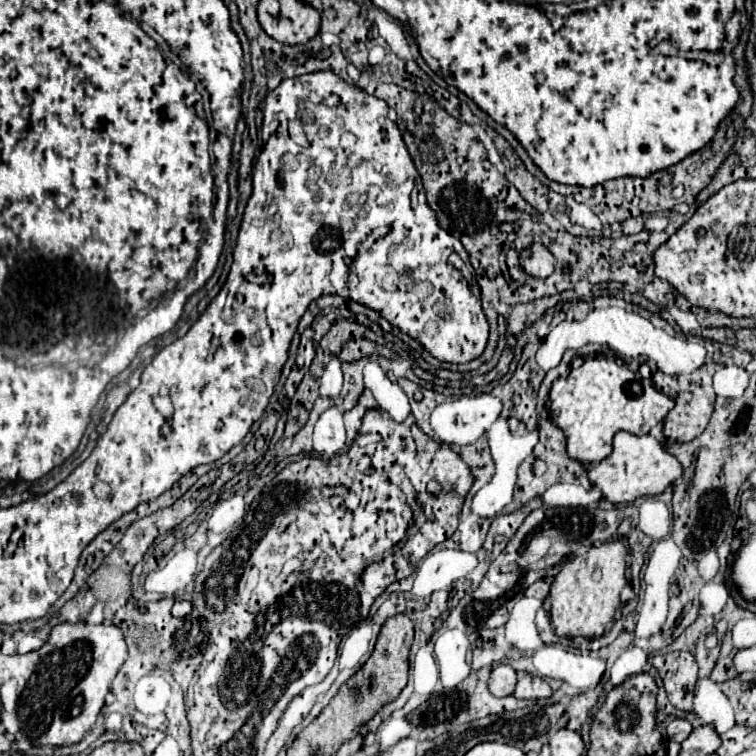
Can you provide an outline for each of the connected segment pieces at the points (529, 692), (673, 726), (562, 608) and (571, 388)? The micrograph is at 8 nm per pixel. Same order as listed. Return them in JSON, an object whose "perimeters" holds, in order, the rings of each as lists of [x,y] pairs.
{"perimeters":[[[[524,673],[518,677],[516,689],[514,689],[516,699],[542,699],[550,695],[552,695],[552,689],[542,677],[530,675],[530,673]]],[[[672,719],[672,721],[666,725],[666,735],[668,735],[668,739],[678,741],[678,743],[682,743],[682,741],[690,735],[690,731],[692,731],[692,725],[690,725],[690,721],[686,721],[686,719]]],[[[608,541],[592,547],[580,557],[572,557],[564,563],[562,571],[550,585],[550,621],[560,637],[600,637],[614,621],[614,613],[620,605],[620,591],[626,585],[626,547],[620,541]]],[[[604,357],[586,359],[584,365],[572,369],[566,379],[556,379],[550,391],[552,423],[564,431],[568,455],[584,465],[598,463],[610,455],[616,431],[646,435],[672,407],[674,401],[656,391],[652,379],[644,379],[640,373],[626,369],[620,361]]]]}

